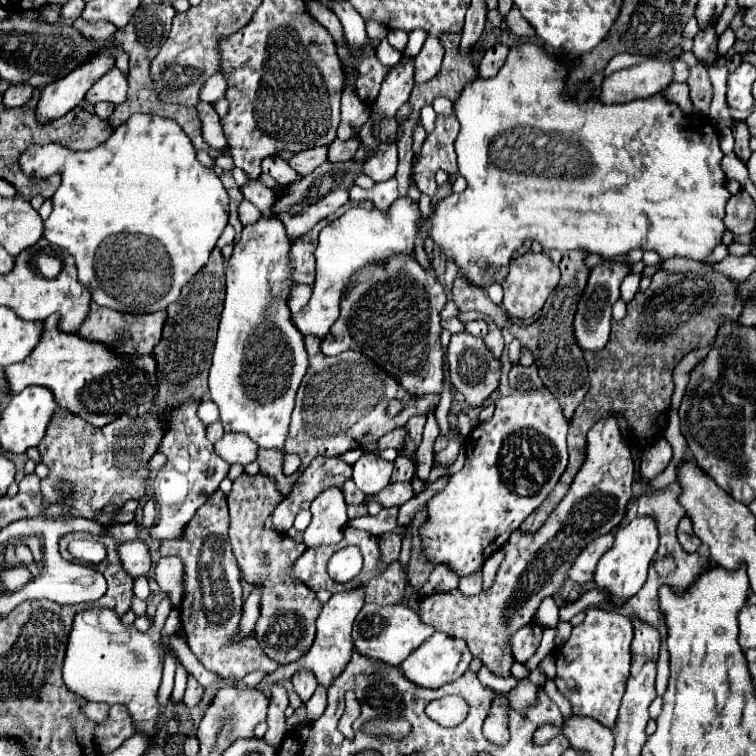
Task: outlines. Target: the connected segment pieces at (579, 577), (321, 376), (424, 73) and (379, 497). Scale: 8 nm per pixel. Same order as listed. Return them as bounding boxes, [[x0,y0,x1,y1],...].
[[569,534,615,584],[257,336,439,496],[415,36,443,82],[365,482,415,508]]

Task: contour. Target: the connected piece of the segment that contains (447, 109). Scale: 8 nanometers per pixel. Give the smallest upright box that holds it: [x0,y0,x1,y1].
[433,98,455,116]

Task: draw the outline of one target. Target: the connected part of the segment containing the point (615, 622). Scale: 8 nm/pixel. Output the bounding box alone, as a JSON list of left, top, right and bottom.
[555,608,631,728]

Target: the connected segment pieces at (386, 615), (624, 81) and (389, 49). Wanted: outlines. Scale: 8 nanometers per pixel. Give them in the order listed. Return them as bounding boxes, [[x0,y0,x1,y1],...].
[[353,604,435,666],[597,60,673,104],[375,40,401,66]]

